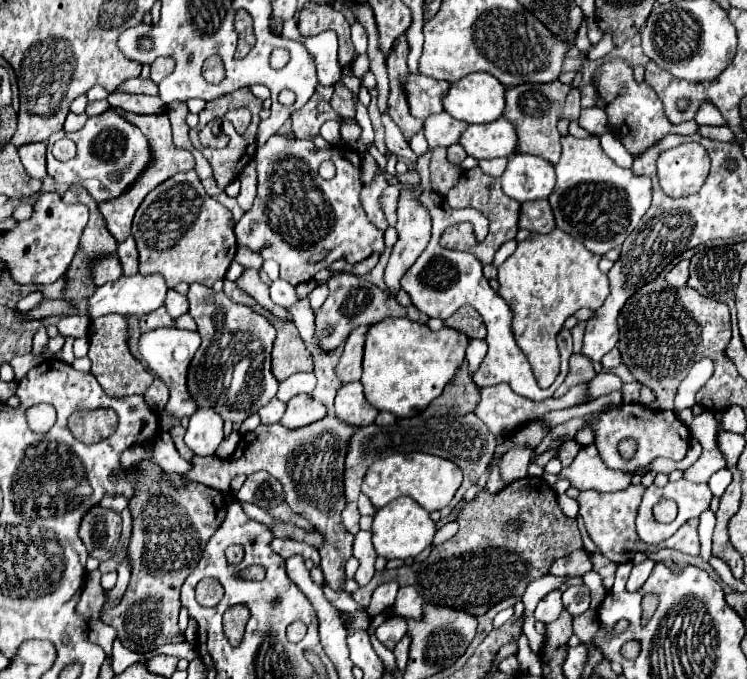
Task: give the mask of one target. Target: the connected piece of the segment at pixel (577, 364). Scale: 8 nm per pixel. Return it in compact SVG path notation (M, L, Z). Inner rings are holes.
M581 353L571 355L571 359L569 359L569 375L565 377L565 381L563 381L561 387L555 391L553 397L561 397L561 395L567 393L571 387L575 387L575 385L579 385L579 383L583 383L583 381L589 383L591 377L595 377L593 363L591 363L585 355L581 355Z

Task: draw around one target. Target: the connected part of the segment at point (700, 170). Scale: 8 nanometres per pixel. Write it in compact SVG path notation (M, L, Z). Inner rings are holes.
M685 143L659 153L657 177L669 197L697 193L709 175L709 155L699 143Z

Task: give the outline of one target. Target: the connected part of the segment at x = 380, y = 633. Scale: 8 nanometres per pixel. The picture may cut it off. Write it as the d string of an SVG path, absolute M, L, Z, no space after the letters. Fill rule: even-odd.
M391 617L385 623L379 625L375 637L387 647L387 649L395 649L395 645L401 641L401 637L407 633L407 621L403 617Z

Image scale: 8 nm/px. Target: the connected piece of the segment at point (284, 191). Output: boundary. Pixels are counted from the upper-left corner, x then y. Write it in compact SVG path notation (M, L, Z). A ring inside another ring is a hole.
M273 135L273 137L269 137L269 141L267 141L263 147L259 147L259 151L257 151L257 173L259 173L259 183L257 183L257 197L255 197L255 203L253 203L253 207L251 207L251 209L237 221L237 225L235 225L237 245L247 245L247 247L259 251L263 259L273 259L273 261L277 261L279 267L281 267L281 279L285 279L285 281L291 283L291 285L299 285L299 283L303 283L303 281L311 281L311 279L315 277L317 271L325 269L327 265L331 265L331 263L337 261L337 259L345 259L347 263L359 263L359 261L367 259L367 257L369 257L371 253L375 253L375 251L381 253L381 251L385 249L385 245L383 245L383 231L379 231L375 225L371 225L371 223L367 221L367 215L363 213L363 207L361 207L361 203L359 203L359 191L361 191L361 187L363 187L363 183L361 183L361 179L359 179L359 173L361 173L361 171L359 171L359 163L361 163L359 153L357 153L355 149L347 147L347 145L345 145L345 149L343 149L341 143L333 145L333 149L317 149L311 141L289 139L289 137L283 137L283 135ZM327 159L331 159L331 161L335 163L335 167L337 167L337 175L335 175L331 181L321 179L319 173L317 173L319 163L323 163L323 161L327 161ZM321 251L327 251L329 255L327 255L321 263L309 265L309 257L315 255L315 253L321 253Z

